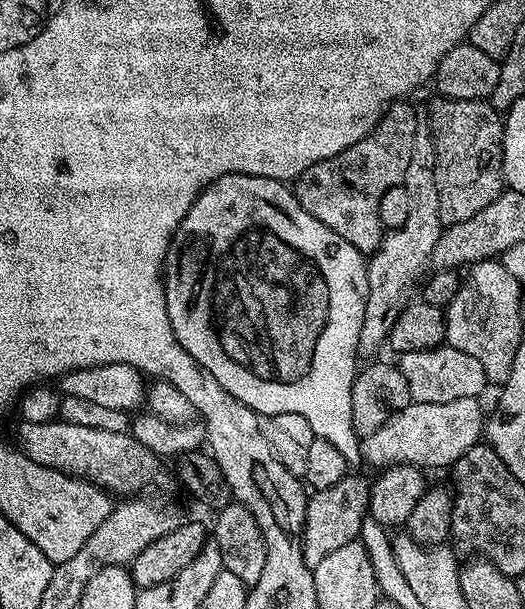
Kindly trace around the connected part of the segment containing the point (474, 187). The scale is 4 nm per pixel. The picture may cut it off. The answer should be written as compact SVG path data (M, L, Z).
M437 98L429 108L429 129L433 131L433 145L437 151L435 182L439 194L439 214L442 225L463 222L495 202L506 187L503 174L503 134L505 126L502 113L489 100L447 100Z

